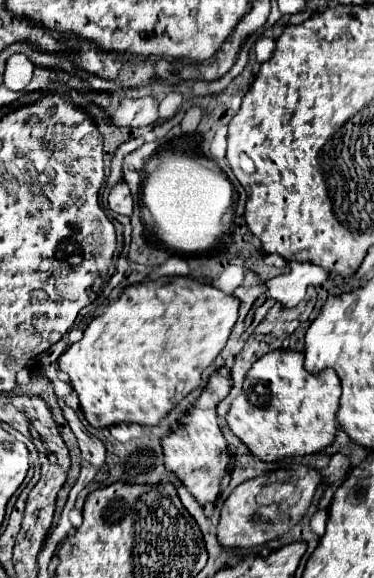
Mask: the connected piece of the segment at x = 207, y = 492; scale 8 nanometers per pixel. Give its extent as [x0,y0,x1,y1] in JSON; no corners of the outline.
[161,373,231,505]

